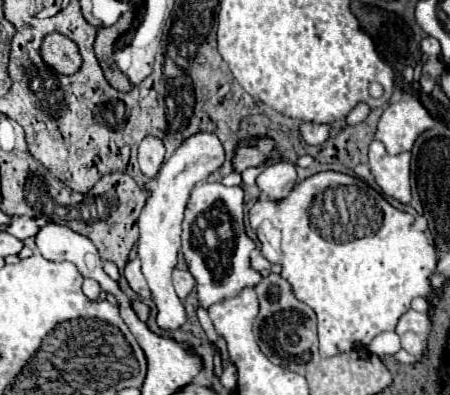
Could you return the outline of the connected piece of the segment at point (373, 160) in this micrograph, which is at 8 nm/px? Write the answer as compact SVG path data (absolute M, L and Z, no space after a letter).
M373 141L369 147L369 167L375 177L375 183L381 191L399 203L410 203L410 162L411 153L401 155L387 155L383 143Z

